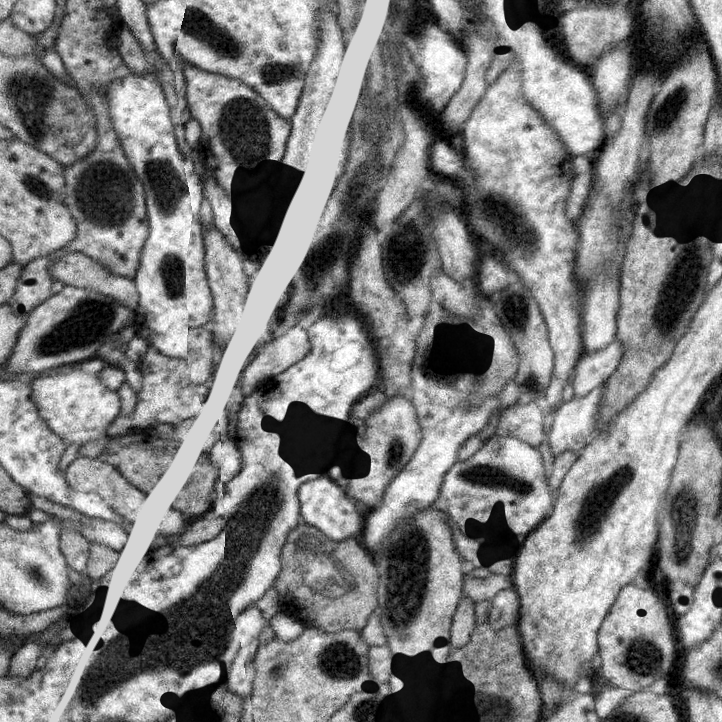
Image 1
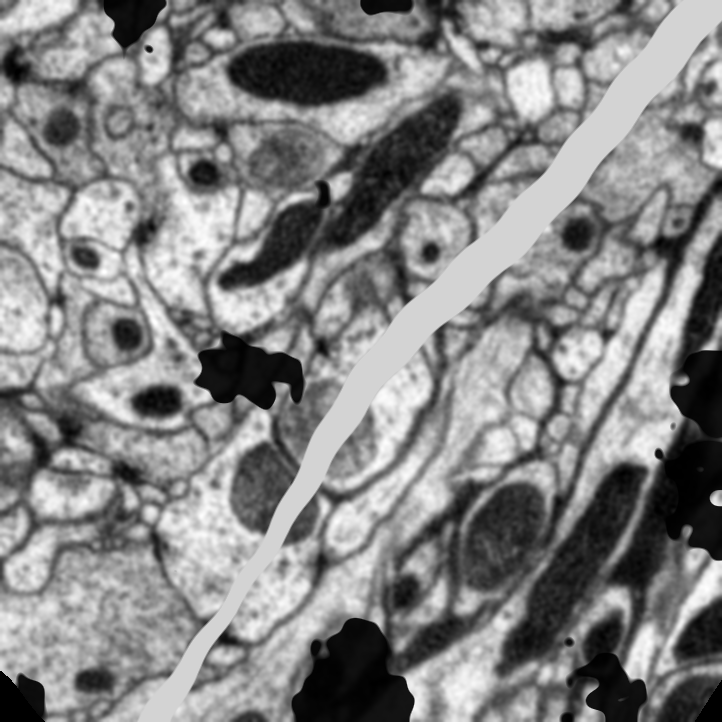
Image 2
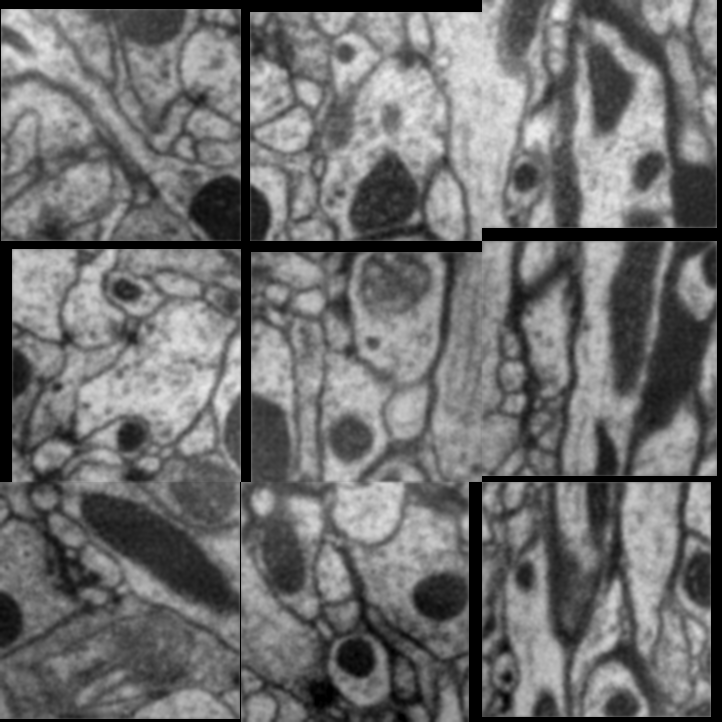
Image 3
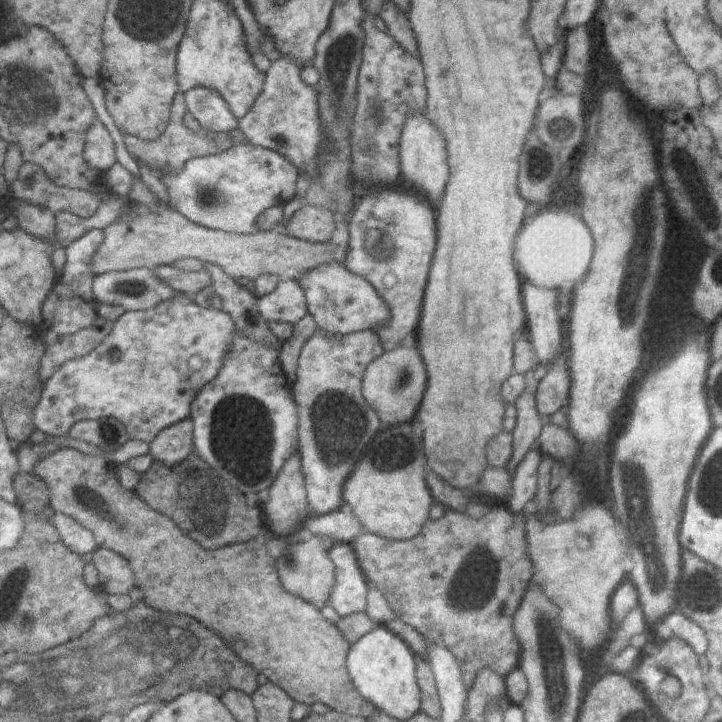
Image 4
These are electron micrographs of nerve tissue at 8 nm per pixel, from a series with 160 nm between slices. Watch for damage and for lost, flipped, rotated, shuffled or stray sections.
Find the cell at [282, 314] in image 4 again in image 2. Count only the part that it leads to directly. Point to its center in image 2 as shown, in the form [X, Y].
[236, 548]

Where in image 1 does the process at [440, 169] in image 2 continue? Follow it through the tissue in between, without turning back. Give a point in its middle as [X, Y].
[322, 504]

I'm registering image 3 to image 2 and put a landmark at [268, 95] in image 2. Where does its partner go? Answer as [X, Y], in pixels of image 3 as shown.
[140, 515]

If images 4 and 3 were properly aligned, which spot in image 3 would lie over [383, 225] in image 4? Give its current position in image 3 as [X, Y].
[392, 236]

